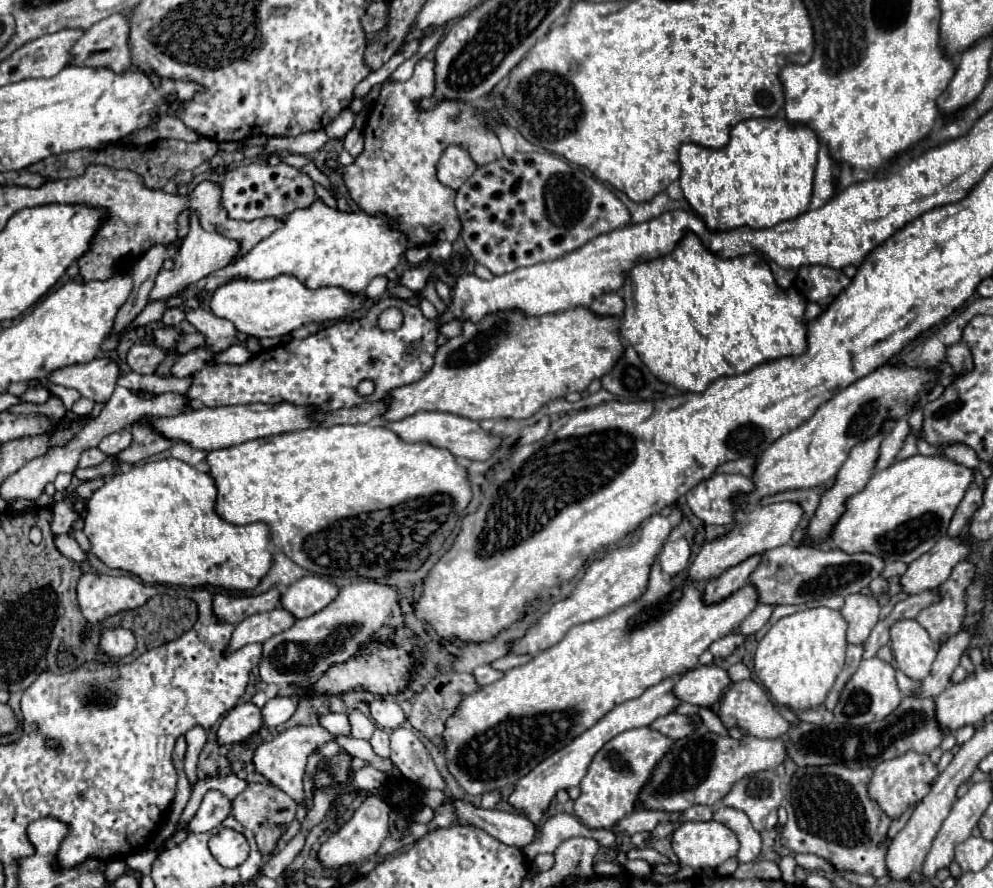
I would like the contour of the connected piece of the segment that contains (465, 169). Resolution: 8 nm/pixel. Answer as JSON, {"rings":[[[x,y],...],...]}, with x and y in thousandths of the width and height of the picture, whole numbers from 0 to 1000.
{"rings":[[[452,163],[440,184],[440,199],[446,208],[454,213],[462,213],[478,190],[480,190],[480,184],[466,166]]]}

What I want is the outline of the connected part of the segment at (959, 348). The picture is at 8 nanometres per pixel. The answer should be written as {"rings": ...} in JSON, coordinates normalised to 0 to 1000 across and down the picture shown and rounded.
{"rings":[[[962,386],[958,391],[954,391],[954,402],[952,407],[960,413],[960,418],[964,422],[976,420],[980,416],[980,402],[978,402],[978,393],[970,386]]]}

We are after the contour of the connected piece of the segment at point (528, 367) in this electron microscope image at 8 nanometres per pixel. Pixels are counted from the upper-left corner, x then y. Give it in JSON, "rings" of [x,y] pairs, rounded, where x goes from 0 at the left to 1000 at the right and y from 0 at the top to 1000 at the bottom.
{"rings":[[[581,346],[581,348],[573,348],[573,350],[563,350],[563,352],[557,352],[557,355],[543,355],[543,357],[531,357],[527,355],[525,350],[505,350],[505,352],[494,352],[490,357],[486,357],[484,364],[474,364],[474,361],[468,361],[466,364],[466,377],[464,380],[458,380],[458,382],[452,382],[446,391],[440,393],[438,398],[438,409],[434,413],[434,418],[418,429],[418,431],[412,431],[412,434],[406,434],[406,436],[400,436],[400,438],[394,438],[388,447],[394,447],[394,461],[390,461],[390,465],[386,465],[386,474],[404,474],[412,467],[418,467],[422,463],[446,463],[446,465],[456,465],[456,467],[462,467],[462,470],[470,470],[470,472],[476,472],[476,474],[484,474],[484,472],[507,472],[507,470],[517,470],[517,472],[531,472],[535,467],[539,467],[549,454],[557,452],[557,449],[563,449],[563,447],[569,447],[571,443],[575,440],[589,440],[593,436],[593,431],[597,427],[603,427],[607,425],[609,420],[615,418],[615,413],[619,411],[619,407],[627,400],[627,389],[621,380],[621,370],[623,370],[623,364],[625,359],[623,357],[601,357],[597,355],[591,346]]]}

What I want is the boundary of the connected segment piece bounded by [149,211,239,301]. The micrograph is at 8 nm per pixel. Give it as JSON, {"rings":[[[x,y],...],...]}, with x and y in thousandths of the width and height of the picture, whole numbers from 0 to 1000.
{"rings":[[[192,238],[192,244],[190,244],[190,262],[186,267],[186,271],[182,274],[178,287],[176,287],[176,298],[174,303],[162,303],[160,310],[156,312],[156,321],[150,330],[150,339],[160,339],[160,337],[168,337],[172,332],[180,332],[182,328],[186,328],[192,319],[198,319],[200,314],[208,312],[210,307],[219,305],[219,303],[225,303],[233,296],[233,289],[237,289],[241,283],[241,274],[235,271],[235,269],[229,269],[221,262],[210,262],[206,260],[202,253],[200,253],[200,247],[196,242],[196,238]]]}

